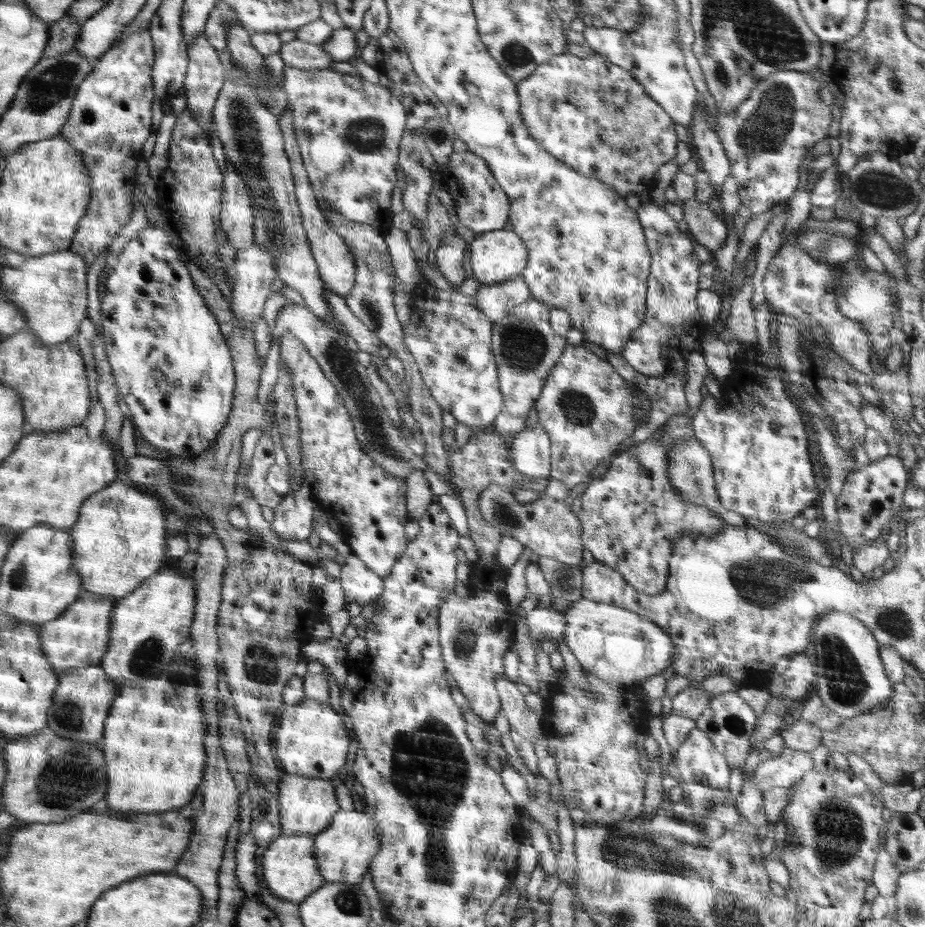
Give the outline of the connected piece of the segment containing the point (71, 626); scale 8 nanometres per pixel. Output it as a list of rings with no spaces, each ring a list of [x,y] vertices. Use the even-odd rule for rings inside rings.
[[[82,590],[80,596],[61,617],[40,626],[45,654],[60,676],[70,669],[99,664],[113,642],[113,613],[119,599]]]

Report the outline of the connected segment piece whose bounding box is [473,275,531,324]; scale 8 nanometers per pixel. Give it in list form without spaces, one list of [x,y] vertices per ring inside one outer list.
[[[520,275],[504,283],[481,285],[473,296],[477,309],[494,324],[500,323],[514,306],[530,299],[530,288]]]

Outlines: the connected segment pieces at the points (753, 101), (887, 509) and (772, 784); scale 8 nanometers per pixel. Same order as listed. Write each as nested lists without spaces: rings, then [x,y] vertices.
[[[784,70],[766,77],[758,82],[750,96],[728,116],[720,114],[719,122],[709,117],[709,126],[718,135],[724,153],[731,165],[731,173],[738,185],[738,196],[742,206],[748,208],[752,215],[766,213],[779,204],[785,205],[803,185],[803,160],[808,151],[822,139],[829,137],[828,129],[832,122],[830,107],[818,97],[819,83],[812,73]]]
[[[899,456],[881,458],[866,467],[853,469],[845,478],[842,493],[836,496],[836,514],[842,534],[854,550],[883,534],[882,528],[889,524],[896,512],[903,506],[903,492],[908,487],[908,474]]]
[[[784,748],[782,754],[758,764],[753,772],[753,783],[762,791],[791,787],[813,767],[811,752]]]

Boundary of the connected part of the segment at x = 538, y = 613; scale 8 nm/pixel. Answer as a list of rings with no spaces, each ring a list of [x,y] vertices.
[[[537,606],[526,614],[526,625],[530,631],[530,638],[540,642],[558,642],[563,637],[566,620],[562,611]]]

